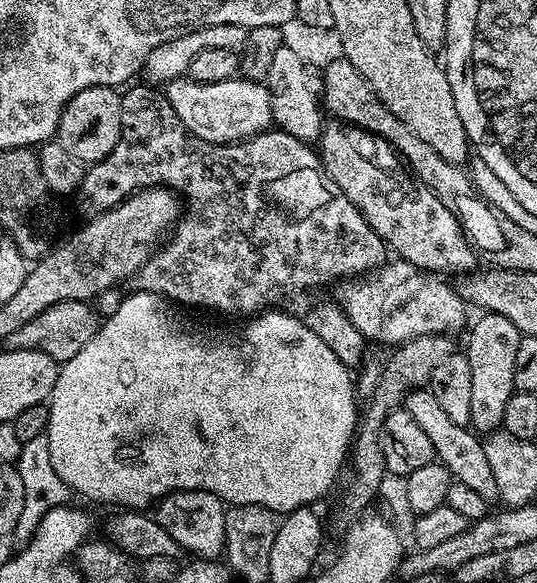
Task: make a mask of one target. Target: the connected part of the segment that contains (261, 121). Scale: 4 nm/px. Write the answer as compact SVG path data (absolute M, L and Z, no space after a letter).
M183 77L167 83L164 95L180 123L208 145L232 145L271 129L271 98L265 83L234 77L218 84L202 85Z

